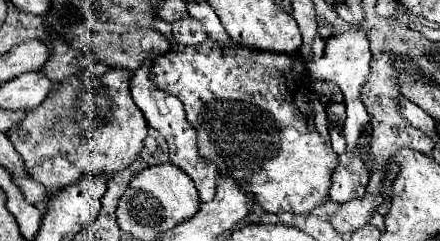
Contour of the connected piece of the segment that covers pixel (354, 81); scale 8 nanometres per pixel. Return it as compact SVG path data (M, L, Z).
M351 29L351 31L341 33L339 37L327 39L323 57L307 63L307 71L313 79L333 81L333 83L339 85L339 89L343 93L343 103L347 107L347 121L343 125L343 137L347 141L347 147L345 147L347 153L355 153L357 141L361 137L361 129L369 119L365 103L361 99L361 89L363 89L363 85L367 81L367 75L369 75L369 61L371 61L371 53L369 53L369 35L367 35L367 31Z

